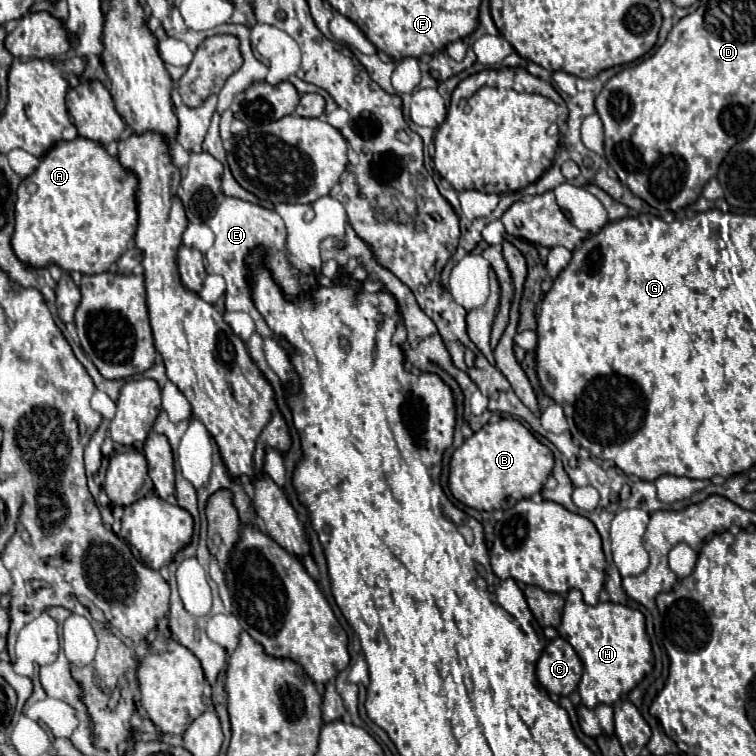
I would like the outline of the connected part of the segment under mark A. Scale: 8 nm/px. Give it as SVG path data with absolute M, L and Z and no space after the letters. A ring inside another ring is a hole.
M76 138L72 142L56 142L42 158L40 158L40 166L20 182L18 186L18 200L16 200L16 226L14 226L14 234L12 234L12 250L18 256L20 262L32 266L32 268L46 268L50 264L60 266L64 272L72 274L72 272L80 272L80 274L100 274L100 272L108 272L108 268L126 252L128 242L132 240L134 232L136 232L136 200L134 200L134 192L136 192L136 176L128 170L124 170L120 166L120 162L116 158L112 158L100 144L86 140L86 138ZM28 186L36 186L34 192L28 192Z

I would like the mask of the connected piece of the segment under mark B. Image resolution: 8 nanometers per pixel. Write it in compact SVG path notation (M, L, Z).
M502 418L474 432L450 458L448 488L452 496L476 510L512 508L522 498L540 492L554 466L552 452L514 418Z

